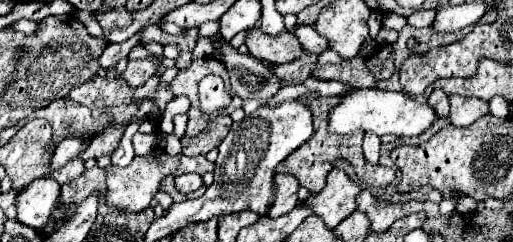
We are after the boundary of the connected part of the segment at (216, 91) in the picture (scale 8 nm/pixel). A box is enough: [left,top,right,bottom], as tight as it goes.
[198,75,233,120]

